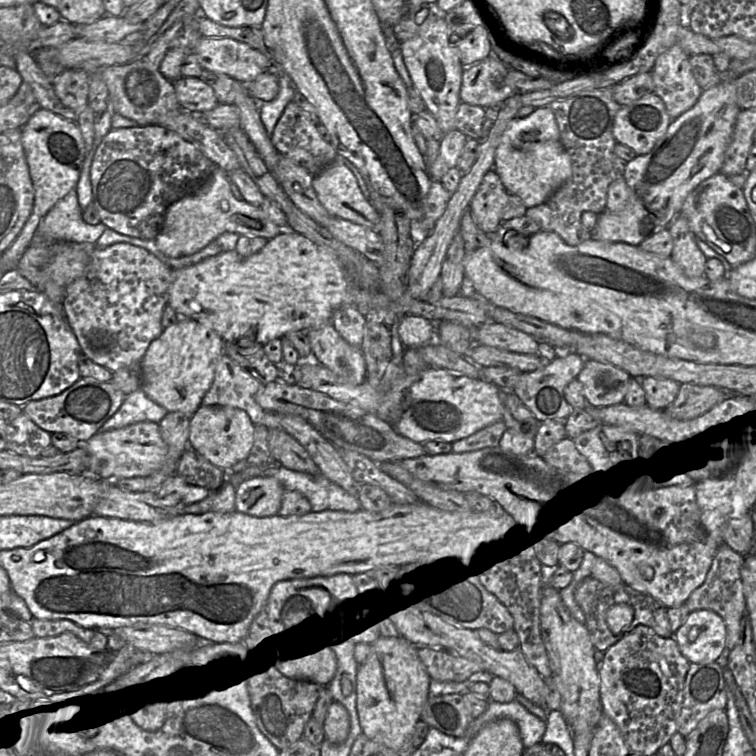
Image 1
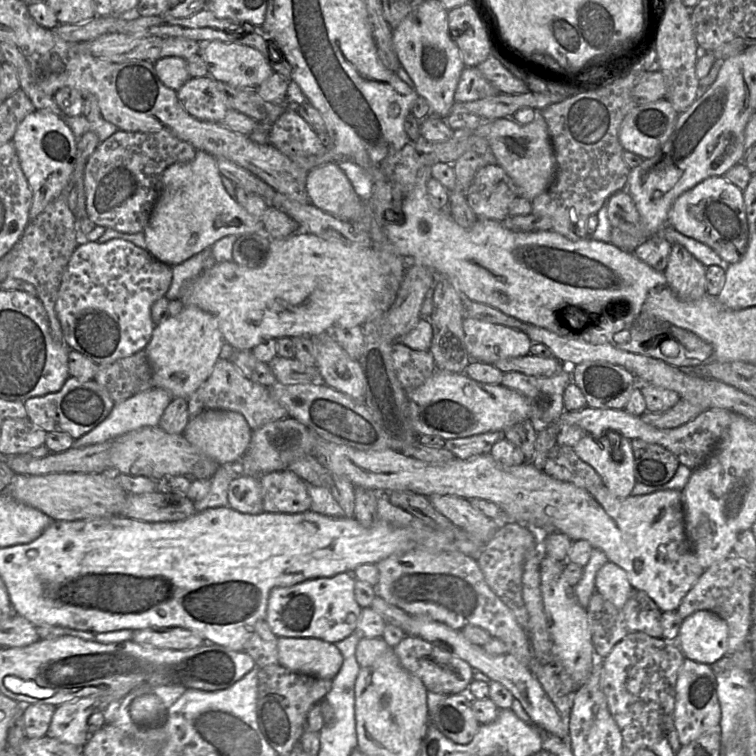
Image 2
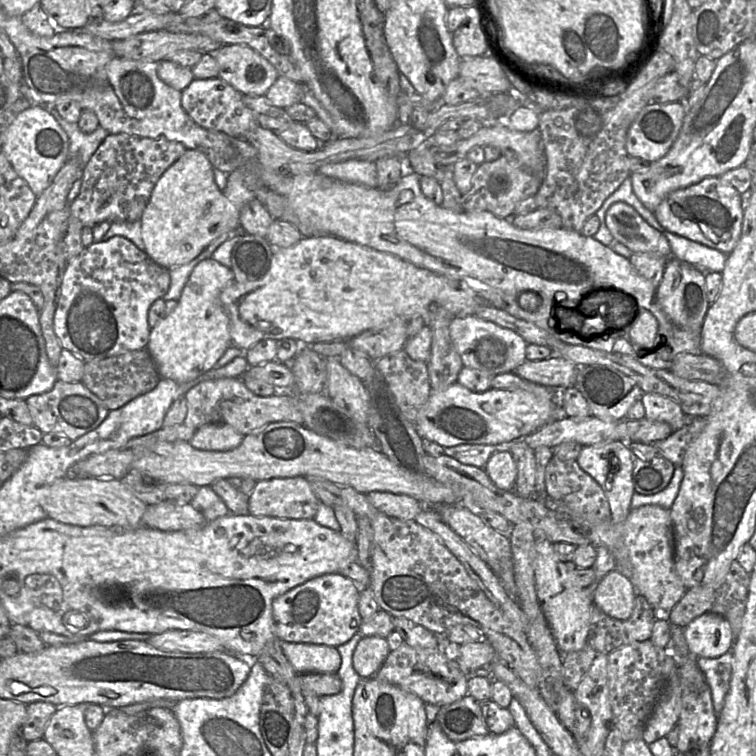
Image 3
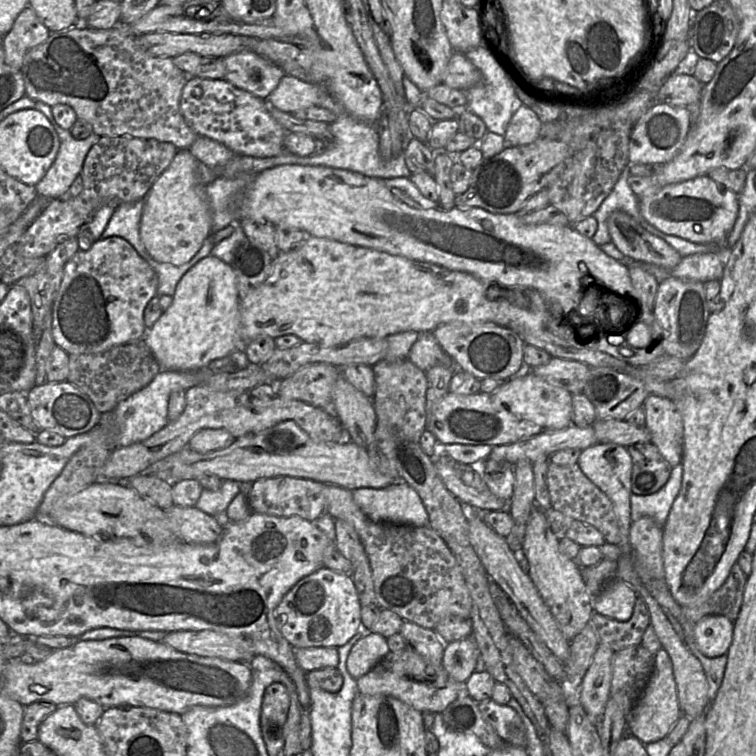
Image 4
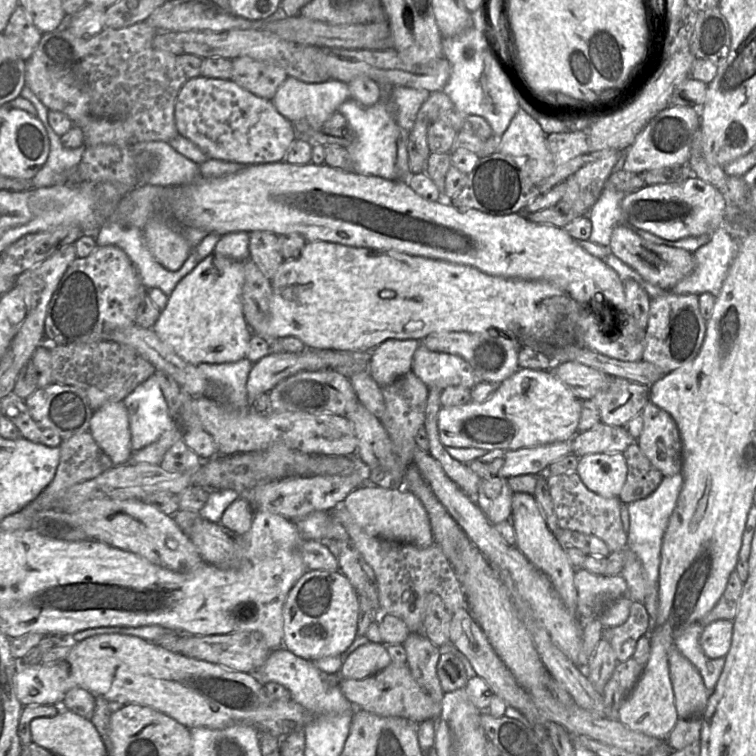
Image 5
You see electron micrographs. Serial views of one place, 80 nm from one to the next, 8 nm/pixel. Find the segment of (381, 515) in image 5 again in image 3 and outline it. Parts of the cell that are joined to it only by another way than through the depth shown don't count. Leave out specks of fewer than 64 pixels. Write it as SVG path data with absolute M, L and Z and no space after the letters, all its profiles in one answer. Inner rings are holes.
M372 491L366 494L368 501L380 512L402 520L415 520L422 504L414 497L387 491Z

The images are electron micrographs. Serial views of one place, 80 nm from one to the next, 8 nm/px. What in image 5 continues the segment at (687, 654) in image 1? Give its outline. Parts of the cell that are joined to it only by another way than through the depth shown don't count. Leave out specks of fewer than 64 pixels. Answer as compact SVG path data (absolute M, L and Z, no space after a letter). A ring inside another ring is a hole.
M718 619L706 625L700 636L700 646L711 659L725 657L731 647L733 621Z

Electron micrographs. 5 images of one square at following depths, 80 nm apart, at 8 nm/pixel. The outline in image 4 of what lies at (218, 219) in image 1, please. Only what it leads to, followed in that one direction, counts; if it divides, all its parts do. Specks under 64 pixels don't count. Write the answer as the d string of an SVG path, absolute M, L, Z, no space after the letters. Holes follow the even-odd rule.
M178 149L170 165L153 182L143 198L144 206L140 221L140 240L152 259L159 263L181 266L190 261L200 250L212 231L212 210L210 207L206 185L198 182L195 176L196 167L200 163L188 149Z

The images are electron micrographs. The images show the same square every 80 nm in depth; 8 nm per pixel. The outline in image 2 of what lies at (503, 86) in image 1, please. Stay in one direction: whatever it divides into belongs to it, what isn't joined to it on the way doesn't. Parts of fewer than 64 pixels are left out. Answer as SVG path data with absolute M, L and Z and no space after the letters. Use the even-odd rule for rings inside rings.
M465 66L454 93L454 101L469 102L499 93L500 91L484 77L478 67Z

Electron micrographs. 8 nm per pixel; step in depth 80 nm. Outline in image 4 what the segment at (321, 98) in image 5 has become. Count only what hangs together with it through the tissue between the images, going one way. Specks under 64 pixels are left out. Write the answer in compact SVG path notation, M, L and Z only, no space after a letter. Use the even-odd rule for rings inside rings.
M285 74L267 101L278 110L293 114L301 109L319 106L323 93L327 92L322 85L303 82Z

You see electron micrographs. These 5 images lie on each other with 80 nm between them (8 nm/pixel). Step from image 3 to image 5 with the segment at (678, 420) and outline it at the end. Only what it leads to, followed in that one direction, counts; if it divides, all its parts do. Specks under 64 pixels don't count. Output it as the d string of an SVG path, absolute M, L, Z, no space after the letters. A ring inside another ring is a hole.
M648 401L642 412L643 428L636 440L643 454L664 477L682 472L682 443L671 415Z

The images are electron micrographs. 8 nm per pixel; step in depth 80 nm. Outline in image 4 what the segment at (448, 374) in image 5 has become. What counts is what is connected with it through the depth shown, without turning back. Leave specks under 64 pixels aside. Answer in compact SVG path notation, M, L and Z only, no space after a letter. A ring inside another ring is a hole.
M433 332L420 333L408 355L408 359L425 372L436 365L456 367L453 359L439 346Z

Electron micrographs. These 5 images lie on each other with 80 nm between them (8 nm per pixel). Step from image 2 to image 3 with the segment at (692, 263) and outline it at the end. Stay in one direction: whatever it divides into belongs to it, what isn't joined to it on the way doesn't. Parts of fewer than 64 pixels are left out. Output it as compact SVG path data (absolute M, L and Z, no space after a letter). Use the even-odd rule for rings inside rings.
M673 256L668 258L663 277L657 287L656 301L671 321L678 327L701 333L709 309L706 295L705 272Z

